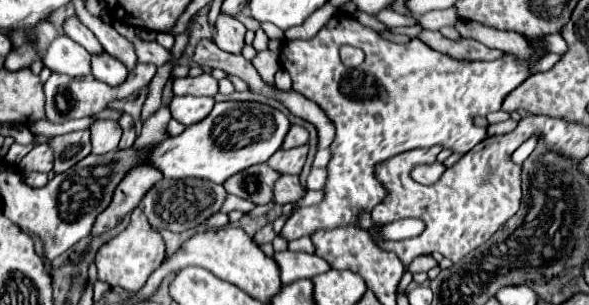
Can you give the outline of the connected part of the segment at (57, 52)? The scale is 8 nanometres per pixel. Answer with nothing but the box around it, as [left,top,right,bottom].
[43,36,91,78]

